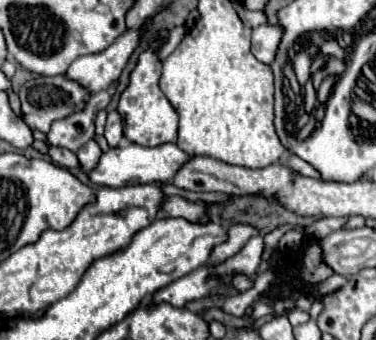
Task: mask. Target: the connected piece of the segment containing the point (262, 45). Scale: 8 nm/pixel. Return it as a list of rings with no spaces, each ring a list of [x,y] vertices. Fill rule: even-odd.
[[[259,25],[251,37],[251,53],[257,61],[269,65],[275,59],[275,51],[281,41],[281,27],[279,25]]]

